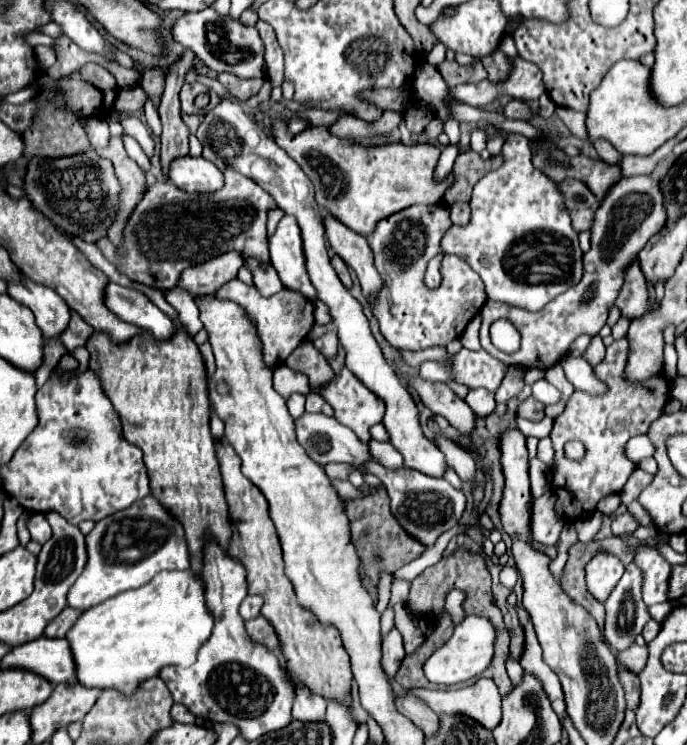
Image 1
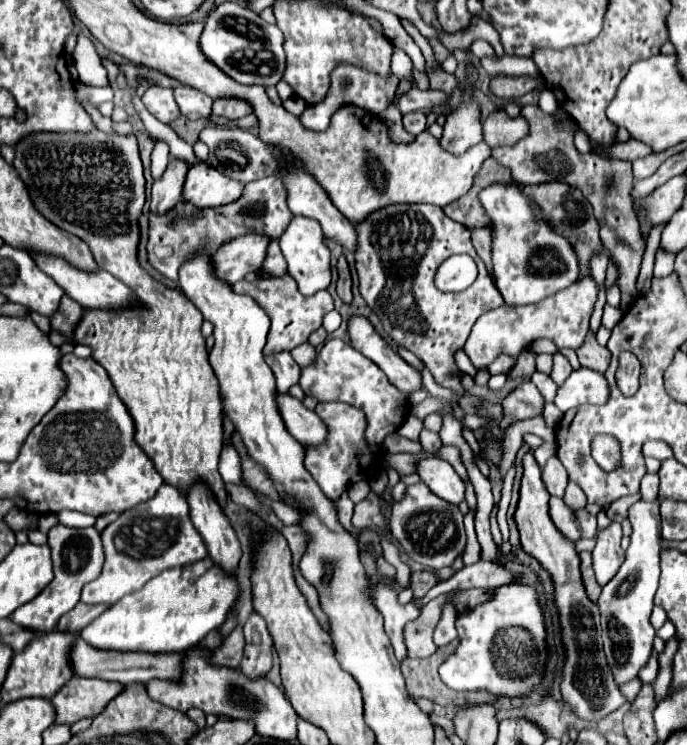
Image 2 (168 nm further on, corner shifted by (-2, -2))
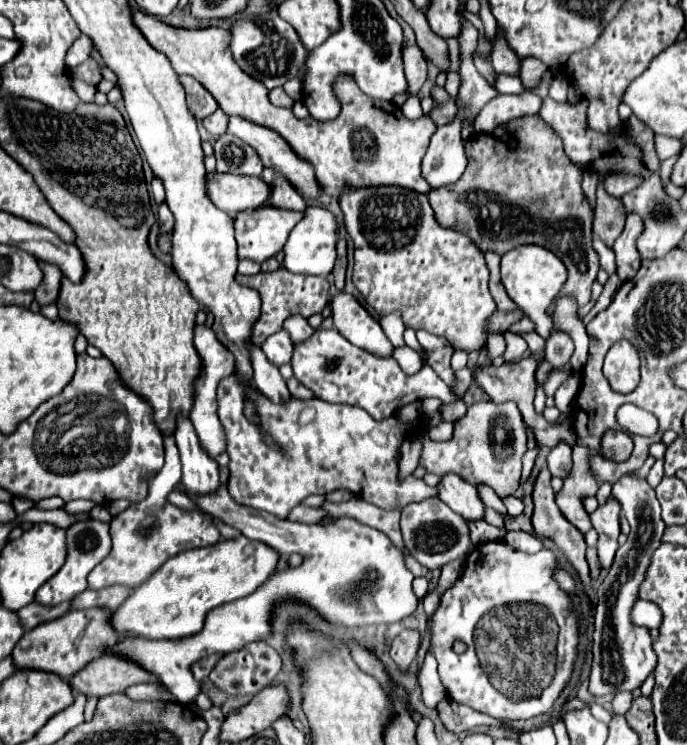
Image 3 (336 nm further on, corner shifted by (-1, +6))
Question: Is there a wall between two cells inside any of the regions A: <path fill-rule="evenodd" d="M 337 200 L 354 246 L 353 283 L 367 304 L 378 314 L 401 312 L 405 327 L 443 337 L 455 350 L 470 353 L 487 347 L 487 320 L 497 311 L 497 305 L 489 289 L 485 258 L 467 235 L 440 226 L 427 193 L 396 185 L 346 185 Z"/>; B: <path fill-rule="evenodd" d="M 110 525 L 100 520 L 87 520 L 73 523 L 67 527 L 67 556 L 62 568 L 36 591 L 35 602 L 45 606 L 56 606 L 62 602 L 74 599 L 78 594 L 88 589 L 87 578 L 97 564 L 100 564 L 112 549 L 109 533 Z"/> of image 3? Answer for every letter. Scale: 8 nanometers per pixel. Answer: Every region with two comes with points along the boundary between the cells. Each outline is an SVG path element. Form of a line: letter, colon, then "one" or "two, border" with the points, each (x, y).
A: one
B: one

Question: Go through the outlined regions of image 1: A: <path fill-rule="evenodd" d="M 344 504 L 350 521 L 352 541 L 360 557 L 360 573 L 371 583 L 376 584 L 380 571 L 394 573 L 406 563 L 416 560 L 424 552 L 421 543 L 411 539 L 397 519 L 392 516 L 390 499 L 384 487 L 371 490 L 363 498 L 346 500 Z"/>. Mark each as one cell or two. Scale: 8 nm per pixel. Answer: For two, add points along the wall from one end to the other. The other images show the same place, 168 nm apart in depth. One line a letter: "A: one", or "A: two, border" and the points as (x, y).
A: one

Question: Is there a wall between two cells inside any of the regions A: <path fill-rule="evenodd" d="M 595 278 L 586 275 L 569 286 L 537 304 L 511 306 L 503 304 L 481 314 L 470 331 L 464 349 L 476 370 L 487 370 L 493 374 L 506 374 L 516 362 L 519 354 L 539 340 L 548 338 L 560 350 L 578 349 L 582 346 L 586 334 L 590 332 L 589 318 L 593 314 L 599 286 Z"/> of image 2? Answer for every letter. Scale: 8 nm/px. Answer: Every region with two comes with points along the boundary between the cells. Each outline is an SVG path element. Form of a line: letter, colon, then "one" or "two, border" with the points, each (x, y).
A: two, border (515, 359), (511, 355), (503, 353), (484, 367)

